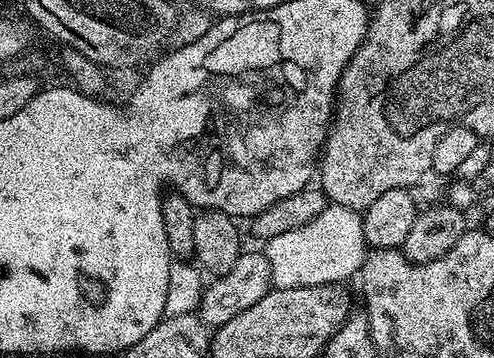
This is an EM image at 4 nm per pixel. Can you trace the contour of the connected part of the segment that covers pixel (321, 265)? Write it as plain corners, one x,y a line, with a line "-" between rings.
333,203
327,204
324,211
320,211
320,215
316,215
316,219
312,219
312,223
304,223
304,227
296,227
296,231
284,231
284,235
276,235
272,240
265,242
264,252
266,254
266,262
270,268
270,284
275,289
291,289
292,287
316,287
317,285
337,285
346,283
350,276
357,274
362,268
362,264
366,261
368,246
364,239
364,227
362,226
362,213
357,209
349,209
348,207
340,207

